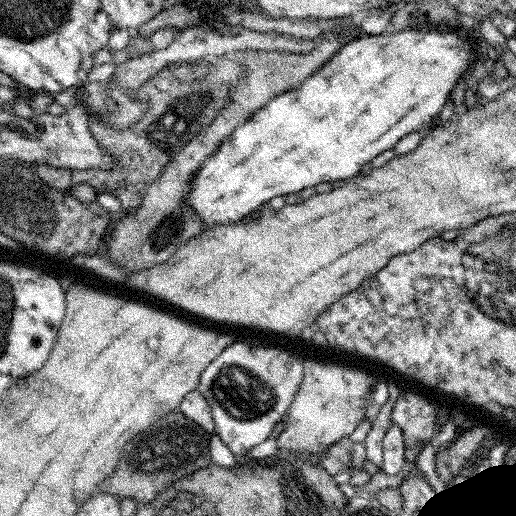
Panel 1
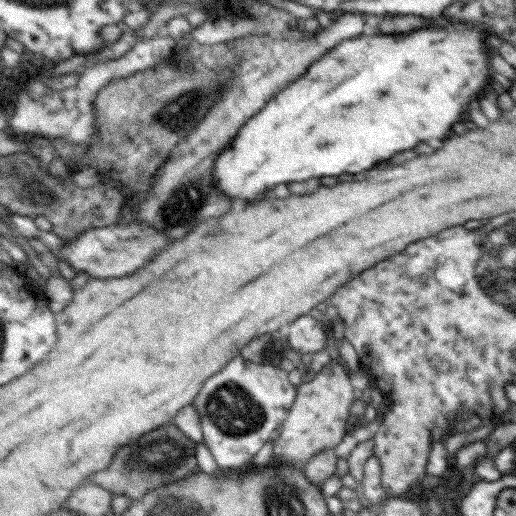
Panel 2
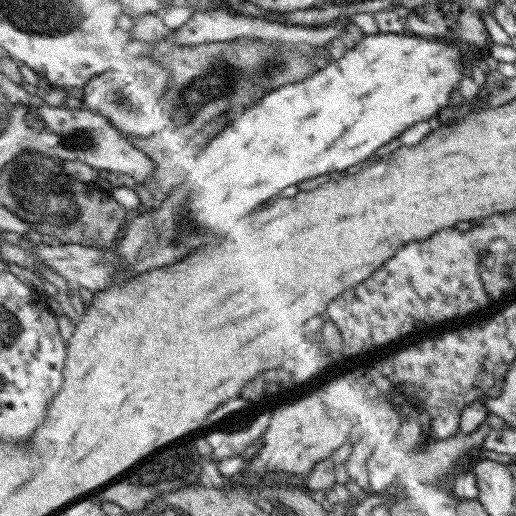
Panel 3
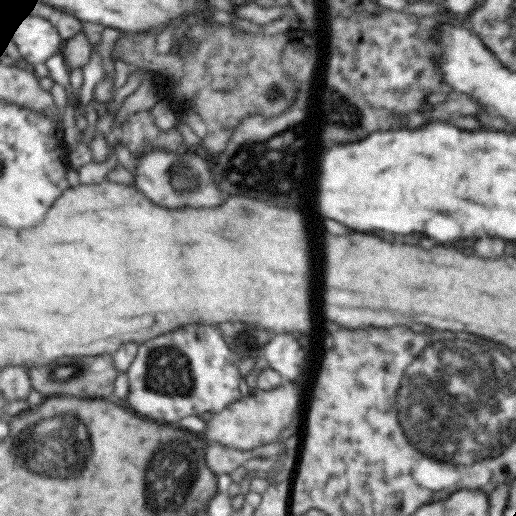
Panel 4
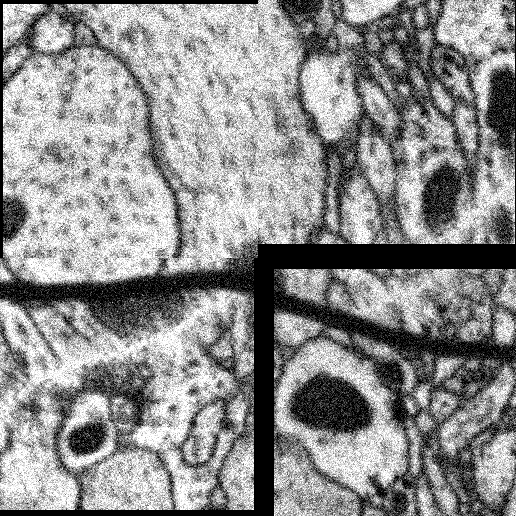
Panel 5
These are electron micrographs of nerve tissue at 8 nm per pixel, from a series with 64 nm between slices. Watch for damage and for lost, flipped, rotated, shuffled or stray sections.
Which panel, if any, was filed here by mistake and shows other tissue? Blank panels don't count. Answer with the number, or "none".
5

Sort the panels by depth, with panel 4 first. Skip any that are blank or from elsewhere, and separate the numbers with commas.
4, 2, 1, 3

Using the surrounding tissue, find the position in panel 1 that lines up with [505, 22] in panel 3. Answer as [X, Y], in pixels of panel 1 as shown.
[496, 15]

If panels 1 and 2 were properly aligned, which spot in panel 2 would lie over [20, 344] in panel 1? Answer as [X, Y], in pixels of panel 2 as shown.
[10, 362]

